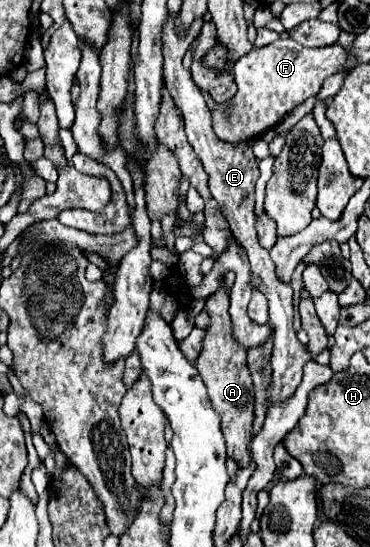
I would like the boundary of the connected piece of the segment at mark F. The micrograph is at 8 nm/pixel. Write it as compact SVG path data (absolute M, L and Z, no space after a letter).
M277 39L275 43L251 49L239 63L233 65L233 77L237 83L237 93L223 105L213 109L213 131L219 139L229 143L239 143L243 139L253 139L265 129L271 129L285 113L311 95L317 95L321 83L339 73L347 55L341 45L307 49L299 47L293 39Z

